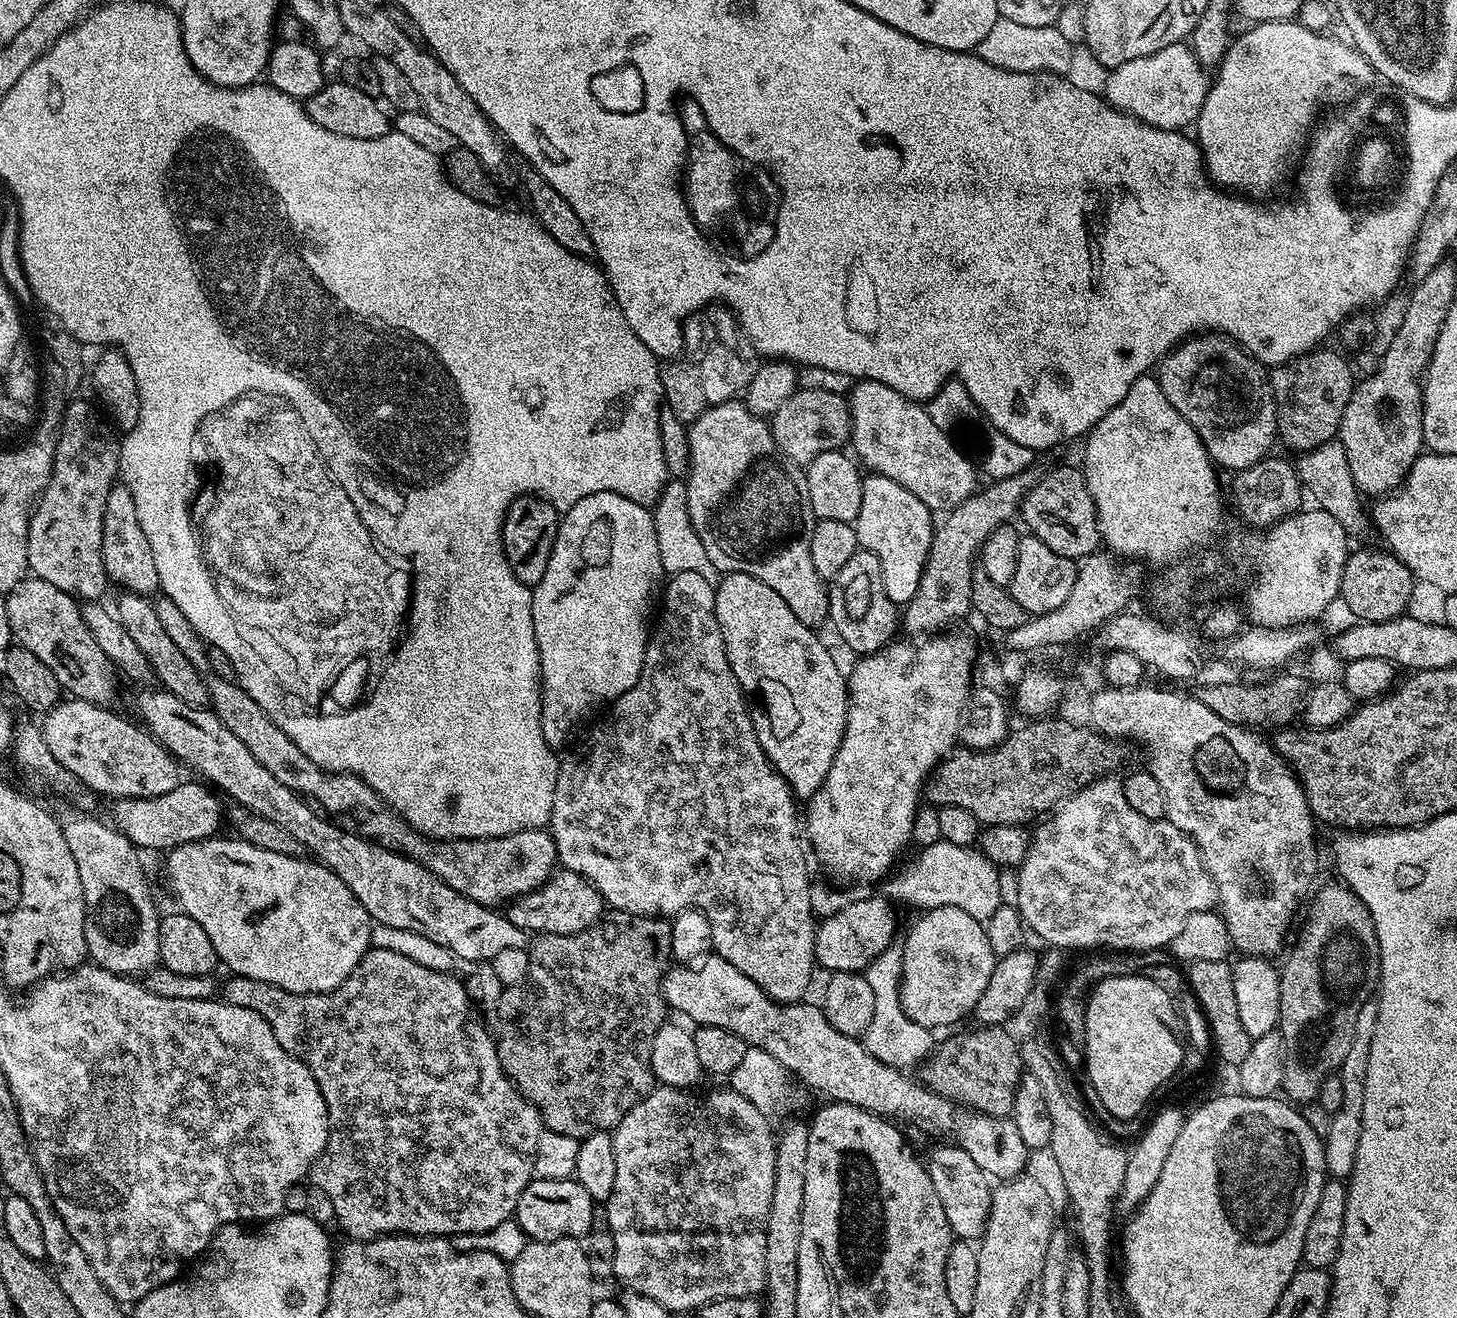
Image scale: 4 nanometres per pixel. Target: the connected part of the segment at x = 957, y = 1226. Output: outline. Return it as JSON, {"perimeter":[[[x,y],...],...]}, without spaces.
{"perimeter":[[[957,1144],[940,1146],[934,1149],[926,1164],[934,1192],[941,1199],[942,1210],[950,1223],[953,1235],[964,1242],[972,1242],[983,1235],[985,1222],[988,1221],[989,1206],[992,1205],[993,1185],[991,1179],[980,1166],[975,1165],[970,1154]]]}

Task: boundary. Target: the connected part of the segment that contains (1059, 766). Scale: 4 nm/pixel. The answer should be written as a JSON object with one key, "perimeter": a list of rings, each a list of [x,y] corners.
{"perimeter":[[[1036,718],[1031,722],[1024,722],[1024,725],[1022,725],[1017,732],[1016,729],[1009,731],[1005,740],[1003,740],[997,748],[990,749],[989,752],[975,752],[973,748],[966,748],[963,746],[953,748],[952,751],[940,761],[940,765],[936,767],[936,770],[932,773],[928,783],[924,785],[922,796],[925,801],[933,800],[933,802],[936,803],[936,806],[949,804],[955,808],[970,810],[970,814],[974,814],[974,818],[980,821],[981,825],[984,826],[995,826],[997,824],[1028,826],[1028,823],[1035,818],[1036,812],[1044,812],[1043,814],[1051,813],[1061,801],[1071,796],[1072,793],[1079,790],[1079,788],[1085,788],[1090,781],[1115,773],[1117,771],[1116,767],[1124,760],[1124,748],[1125,745],[1121,743],[1121,741],[1110,736],[1103,736],[1103,734],[1093,730],[1091,727],[1072,725],[1070,722],[1066,722],[1059,718]]]}

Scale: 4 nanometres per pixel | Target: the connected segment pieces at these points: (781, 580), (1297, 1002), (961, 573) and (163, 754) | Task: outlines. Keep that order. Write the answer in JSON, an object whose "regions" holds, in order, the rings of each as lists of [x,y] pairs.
{"regions":[[[[736,398],[728,400],[722,405],[715,405],[713,408],[706,409],[696,420],[689,423],[688,442],[690,444],[690,462],[688,463],[686,483],[688,488],[689,516],[694,530],[697,531],[698,536],[702,540],[703,549],[706,550],[707,557],[710,558],[720,574],[745,572],[762,582],[766,582],[766,586],[770,586],[770,590],[776,591],[782,598],[782,602],[786,602],[786,606],[790,606],[790,610],[794,610],[794,618],[798,618],[798,622],[802,622],[807,628],[819,629],[819,624],[828,620],[828,588],[825,580],[818,574],[818,570],[814,570],[814,561],[810,559],[810,546],[808,543],[810,542],[810,534],[814,530],[817,518],[810,506],[810,490],[806,490],[805,469],[781,454],[780,448],[774,442],[771,423],[763,416],[755,416],[748,409],[747,404]]],[[[1343,882],[1324,884],[1315,889],[1304,920],[1304,929],[1288,956],[1288,961],[1280,968],[1280,1023],[1278,1031],[1284,1043],[1284,1065],[1280,1087],[1289,1101],[1303,1106],[1315,1101],[1320,1095],[1322,1082],[1333,1074],[1339,1073],[1346,1054],[1356,1033],[1358,1010],[1367,1000],[1373,999],[1380,982],[1380,947],[1378,934],[1370,910]]],[[[1031,467],[1022,474],[1014,474],[1014,478],[991,481],[987,485],[989,488],[981,487],[973,492],[966,502],[947,513],[941,524],[939,521],[935,525],[930,554],[926,558],[918,590],[914,590],[902,608],[902,628],[908,631],[905,633],[916,638],[936,634],[943,629],[940,628],[943,624],[973,611],[972,570],[977,567],[978,553],[998,526],[1009,523],[1013,519],[1011,516],[1021,511],[1024,497],[1041,478],[1041,473],[1036,471],[1035,467]]],[[[75,698],[61,699],[60,703],[43,713],[42,727],[46,746],[50,746],[50,754],[77,781],[81,780],[92,792],[100,796],[112,796],[116,800],[130,798],[154,798],[158,794],[170,794],[182,782],[181,765],[172,753],[152,737],[152,733],[145,730],[139,723],[131,724],[124,716],[119,716],[108,706],[91,704],[85,700]]]]}

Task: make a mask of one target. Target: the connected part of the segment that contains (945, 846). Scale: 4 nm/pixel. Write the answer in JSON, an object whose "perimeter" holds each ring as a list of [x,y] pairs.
{"perimeter":[[[935,839],[902,872],[898,872],[881,883],[881,895],[889,901],[904,902],[924,912],[950,905],[985,922],[1004,902],[999,867],[983,851],[970,846],[955,846],[949,840]]]}

